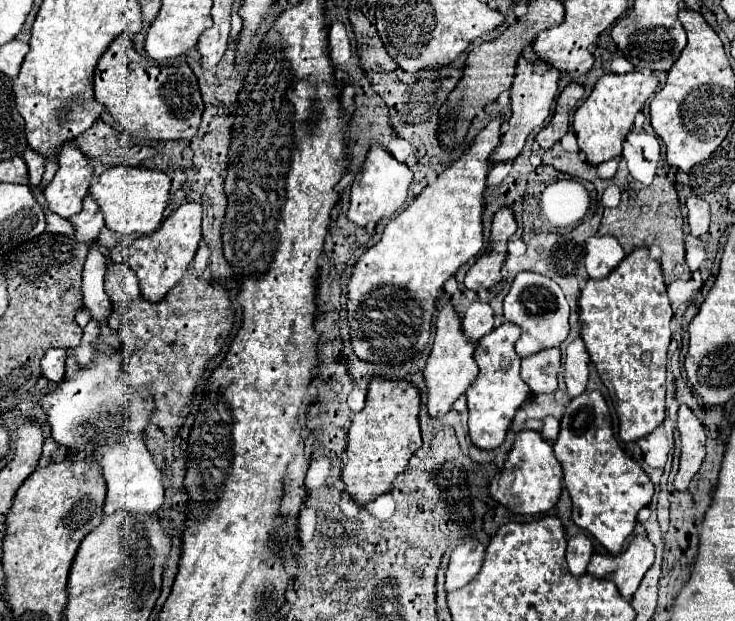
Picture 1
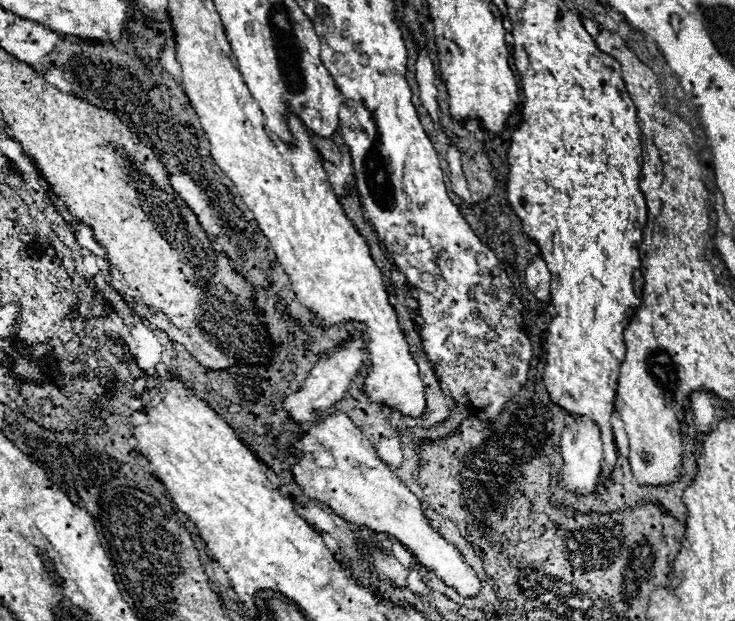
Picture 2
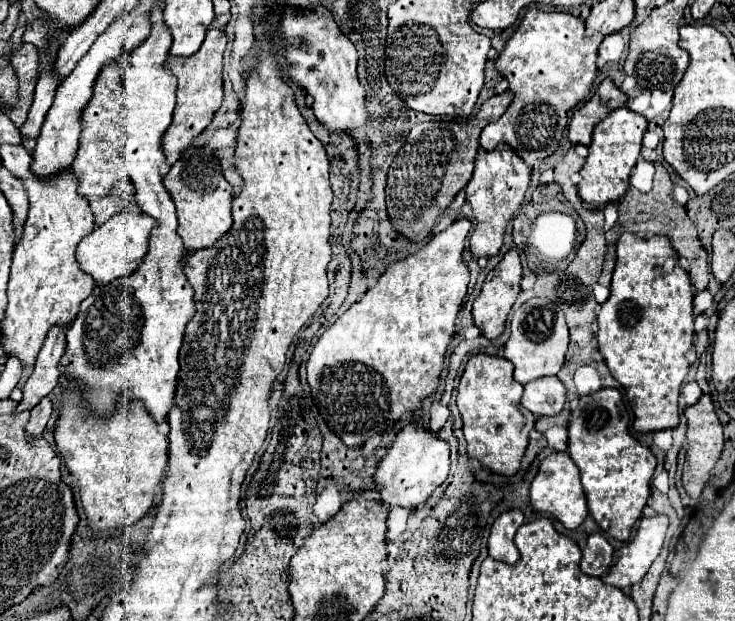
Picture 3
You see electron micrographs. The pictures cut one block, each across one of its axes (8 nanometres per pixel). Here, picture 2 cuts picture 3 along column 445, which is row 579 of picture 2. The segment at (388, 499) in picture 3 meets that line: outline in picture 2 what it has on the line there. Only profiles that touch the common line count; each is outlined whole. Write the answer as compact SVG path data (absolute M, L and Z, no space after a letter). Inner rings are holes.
M342 412L330 414L324 422L312 426L292 446L300 456L300 462L292 468L292 474L306 496L330 506L338 516L360 530L392 536L406 550L410 550L420 564L438 574L438 578L446 586L454 588L462 598L478 596L482 582L472 566L464 562L464 556L452 542L430 526L418 496L412 494L408 486L378 460L366 434L348 416Z

